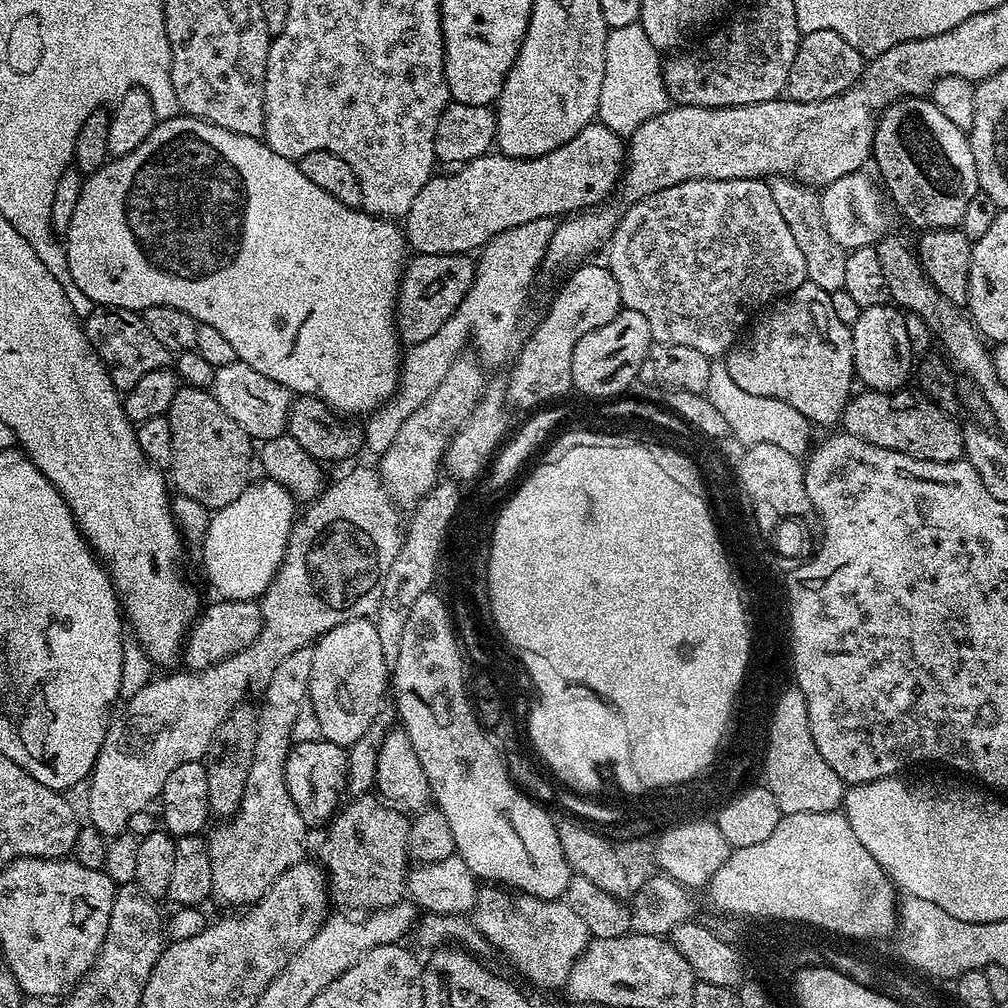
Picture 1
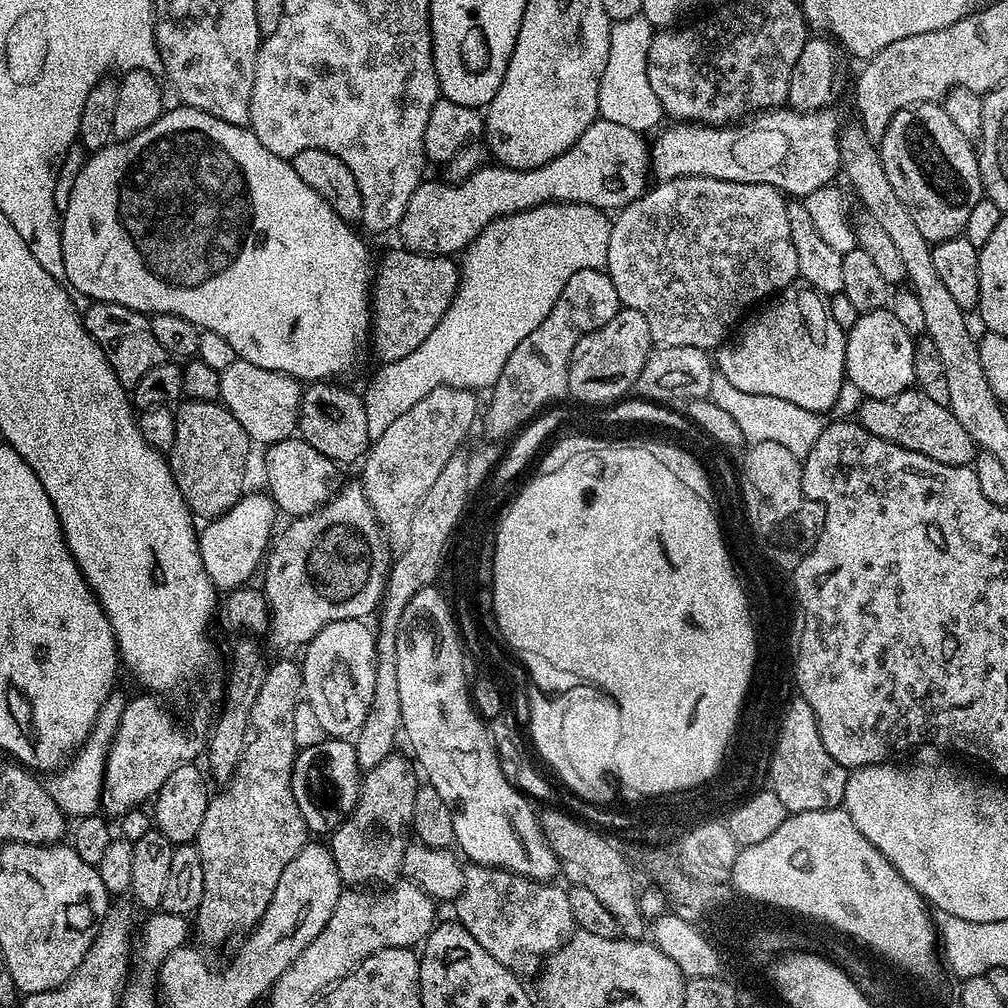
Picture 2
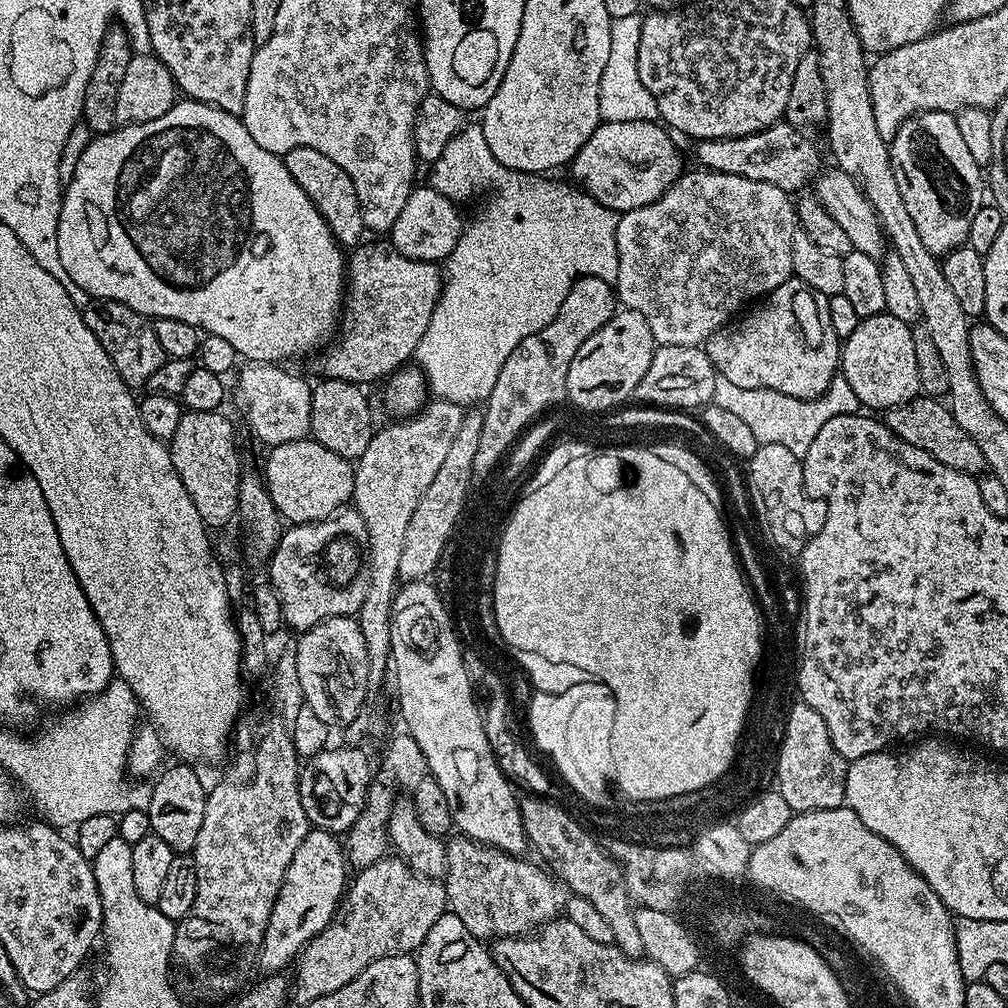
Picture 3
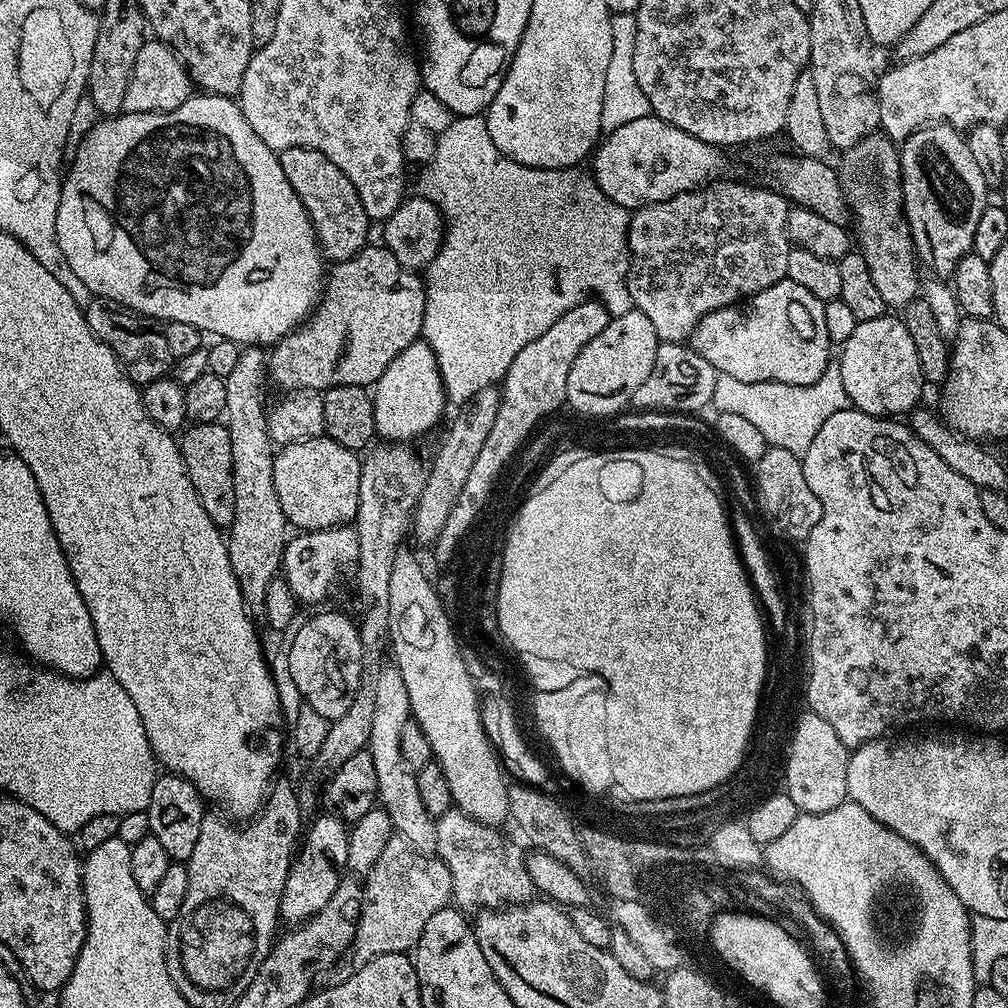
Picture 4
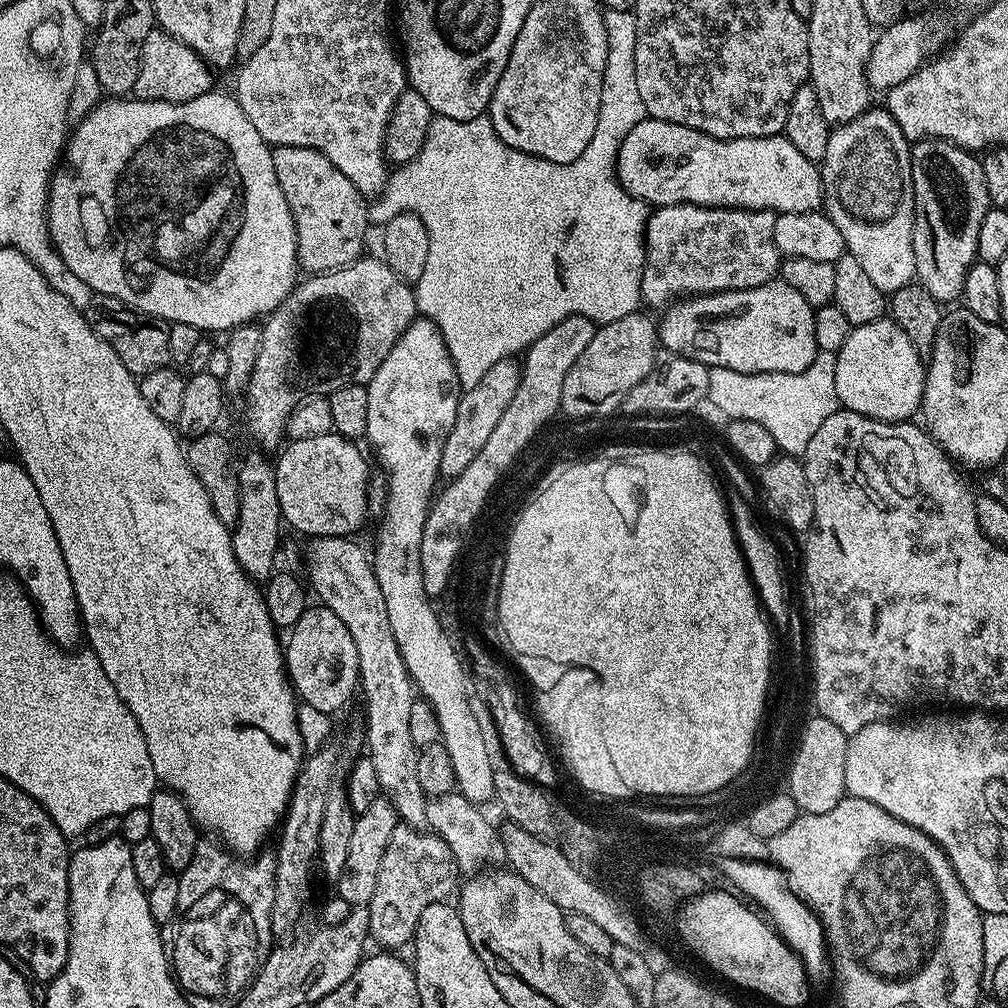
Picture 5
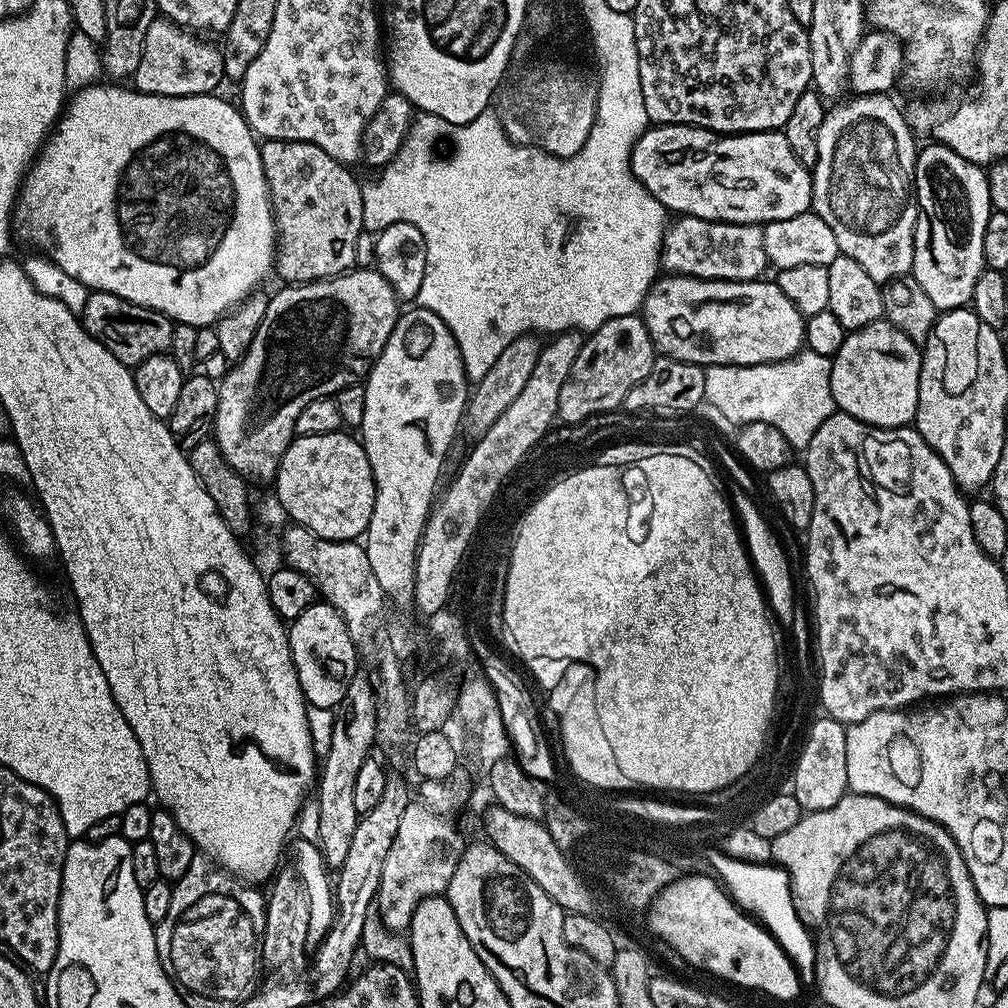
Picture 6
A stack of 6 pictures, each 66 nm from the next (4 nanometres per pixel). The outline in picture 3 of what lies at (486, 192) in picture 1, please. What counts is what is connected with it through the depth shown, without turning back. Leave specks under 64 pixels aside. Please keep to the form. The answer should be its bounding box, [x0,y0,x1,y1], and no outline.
[390,120,685,262]

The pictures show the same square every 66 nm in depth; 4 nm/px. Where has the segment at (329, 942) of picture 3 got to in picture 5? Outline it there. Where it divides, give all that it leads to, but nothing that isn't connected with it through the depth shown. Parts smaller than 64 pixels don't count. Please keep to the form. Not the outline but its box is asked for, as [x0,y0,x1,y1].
[368,822,458,950]

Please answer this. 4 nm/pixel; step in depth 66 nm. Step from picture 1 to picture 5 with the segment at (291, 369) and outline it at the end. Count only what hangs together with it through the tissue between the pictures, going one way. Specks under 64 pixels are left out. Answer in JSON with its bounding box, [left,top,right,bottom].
[48,90,296,334]

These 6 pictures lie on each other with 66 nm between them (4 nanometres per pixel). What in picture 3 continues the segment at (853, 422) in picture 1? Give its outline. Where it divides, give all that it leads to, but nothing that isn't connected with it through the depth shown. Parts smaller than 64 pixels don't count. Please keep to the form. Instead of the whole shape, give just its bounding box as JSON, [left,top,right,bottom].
[882,394,986,477]

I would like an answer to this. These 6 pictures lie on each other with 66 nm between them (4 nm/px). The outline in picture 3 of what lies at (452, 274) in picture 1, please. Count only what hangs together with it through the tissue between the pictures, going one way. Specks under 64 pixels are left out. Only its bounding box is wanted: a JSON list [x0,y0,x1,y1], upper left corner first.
[323,239,442,386]

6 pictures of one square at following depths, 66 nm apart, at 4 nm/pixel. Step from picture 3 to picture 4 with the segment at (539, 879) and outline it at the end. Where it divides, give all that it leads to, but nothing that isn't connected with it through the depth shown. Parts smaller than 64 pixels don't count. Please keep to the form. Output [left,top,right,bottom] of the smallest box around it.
[435,806,535,911]

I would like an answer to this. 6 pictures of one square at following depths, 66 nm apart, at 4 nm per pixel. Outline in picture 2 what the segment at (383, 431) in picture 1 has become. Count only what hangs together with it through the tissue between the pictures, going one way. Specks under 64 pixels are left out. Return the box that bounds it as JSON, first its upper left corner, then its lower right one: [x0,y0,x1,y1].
[363,202,612,441]

